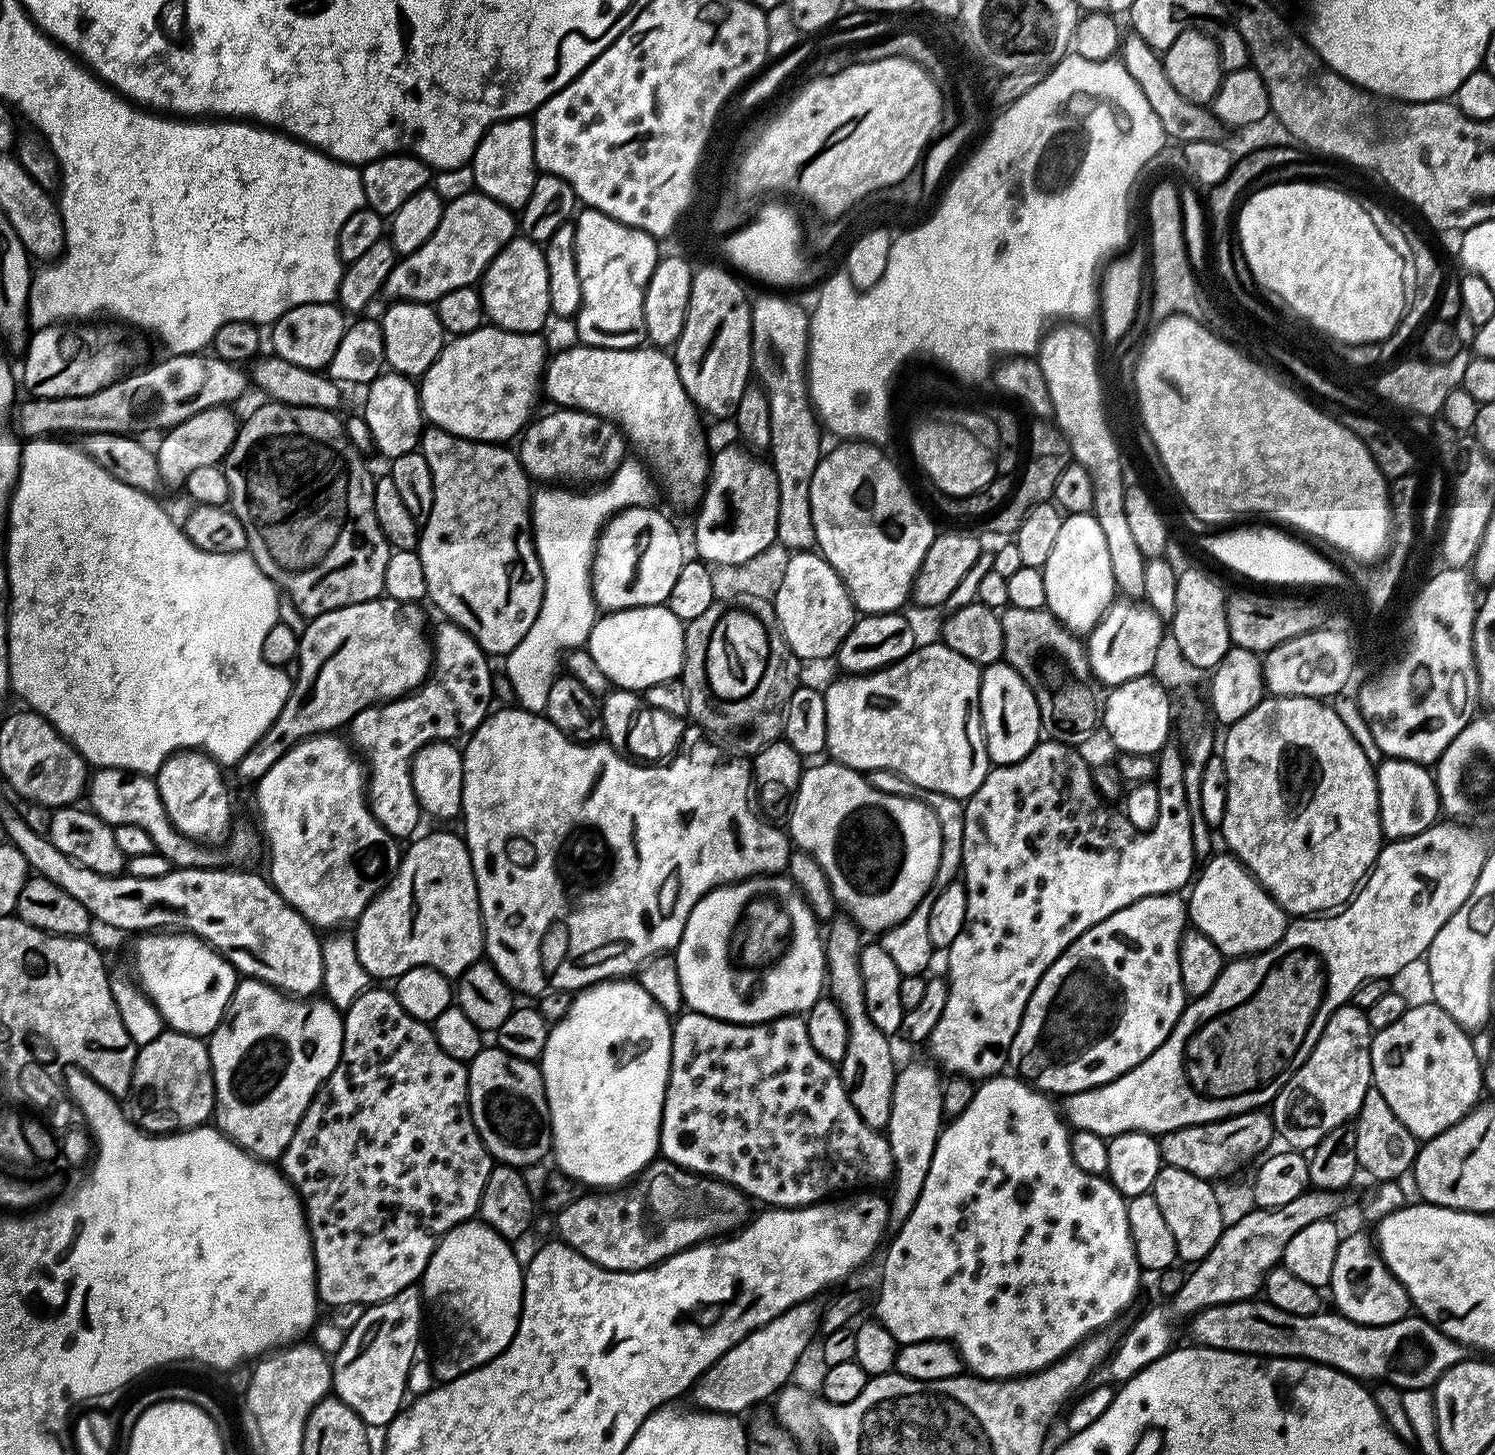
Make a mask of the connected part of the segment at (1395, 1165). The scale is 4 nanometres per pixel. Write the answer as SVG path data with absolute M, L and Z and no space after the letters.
M1375 1086L1366 1090L1366 1098L1362 1098L1362 1106L1354 1117L1354 1127L1361 1173L1369 1172L1376 1182L1399 1181L1402 1176L1409 1175L1412 1165L1416 1162L1418 1141L1410 1134L1410 1130L1406 1130L1406 1126L1402 1126L1402 1122L1398 1122L1398 1114L1390 1110L1386 1098L1382 1098Z

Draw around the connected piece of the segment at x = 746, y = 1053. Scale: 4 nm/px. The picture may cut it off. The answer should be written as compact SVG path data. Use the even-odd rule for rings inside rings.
M684 1010L675 1017L672 1025L672 1061L668 1071L668 1089L664 1092L664 1109L660 1119L659 1155L687 1172L699 1172L713 1180L723 1180L733 1184L745 1197L753 1196L761 1200L761 1205L773 1208L807 1208L810 1204L819 1204L835 1197L843 1188L864 1190L867 1184L884 1184L893 1179L892 1151L883 1135L868 1128L854 1110L850 1098L844 1089L840 1069L830 1063L814 1046L810 1046L810 1034L806 1030L803 1015L780 1016L777 1020L767 1020L764 1024L731 1024L718 1018L710 1018L701 1012Z

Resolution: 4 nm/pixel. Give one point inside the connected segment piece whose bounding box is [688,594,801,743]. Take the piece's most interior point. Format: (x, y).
(762, 711)

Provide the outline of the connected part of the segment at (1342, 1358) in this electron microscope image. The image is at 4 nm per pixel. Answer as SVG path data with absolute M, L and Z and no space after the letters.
M1259 1299L1239 1300L1233 1304L1210 1306L1191 1317L1192 1336L1197 1345L1227 1352L1245 1352L1247 1356L1285 1356L1291 1360L1306 1360L1309 1364L1325 1364L1334 1370L1353 1376L1361 1382L1387 1382L1395 1384L1401 1390L1431 1389L1440 1375L1466 1359L1466 1349L1454 1338L1442 1334L1429 1320L1419 1314L1403 1316L1398 1322L1386 1326L1359 1324L1350 1318L1341 1316L1335 1310L1321 1310L1313 1316L1286 1314Z

